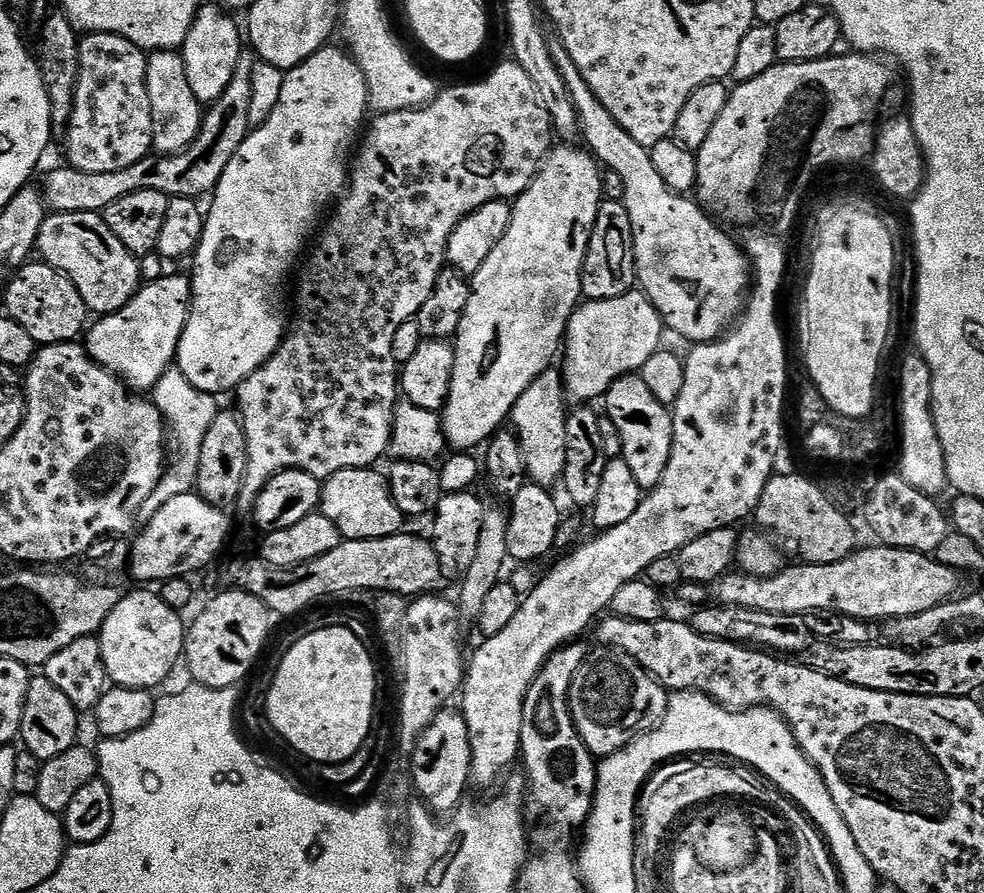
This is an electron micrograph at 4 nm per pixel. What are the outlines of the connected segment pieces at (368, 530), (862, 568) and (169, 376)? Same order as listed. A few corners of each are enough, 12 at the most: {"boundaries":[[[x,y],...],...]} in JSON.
{"boundaries":[[[338,470],[318,511],[345,540],[397,535],[406,523],[383,471]],[[864,548],[773,576],[729,570],[720,606],[922,614],[961,591],[935,555]],[[167,368],[150,393],[176,457],[134,520],[195,489],[202,442],[218,411],[186,374]]]}

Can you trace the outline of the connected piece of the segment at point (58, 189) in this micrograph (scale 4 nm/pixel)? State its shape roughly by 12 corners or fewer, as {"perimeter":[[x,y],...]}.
{"perimeter":[[253,53],[173,156],[110,174],[56,168],[52,212],[102,214],[134,190],[207,197],[248,137]]}

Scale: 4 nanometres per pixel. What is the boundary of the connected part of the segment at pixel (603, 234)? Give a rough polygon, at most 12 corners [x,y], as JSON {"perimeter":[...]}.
{"perimeter":[[601,199],[580,271],[589,301],[636,287],[630,214]]}

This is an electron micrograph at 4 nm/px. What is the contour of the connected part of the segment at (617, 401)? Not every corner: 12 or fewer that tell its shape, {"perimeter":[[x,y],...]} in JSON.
{"perimeter":[[639,374],[615,380],[602,405],[622,459],[655,488],[672,449],[672,413]]}

